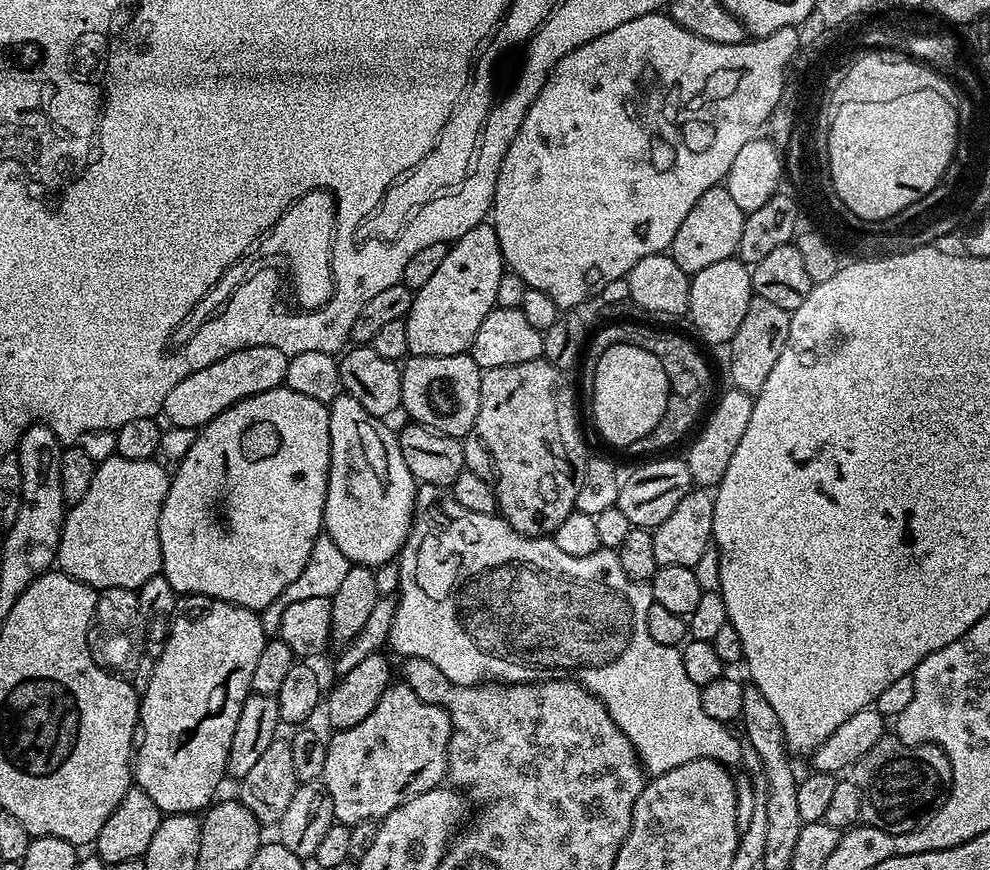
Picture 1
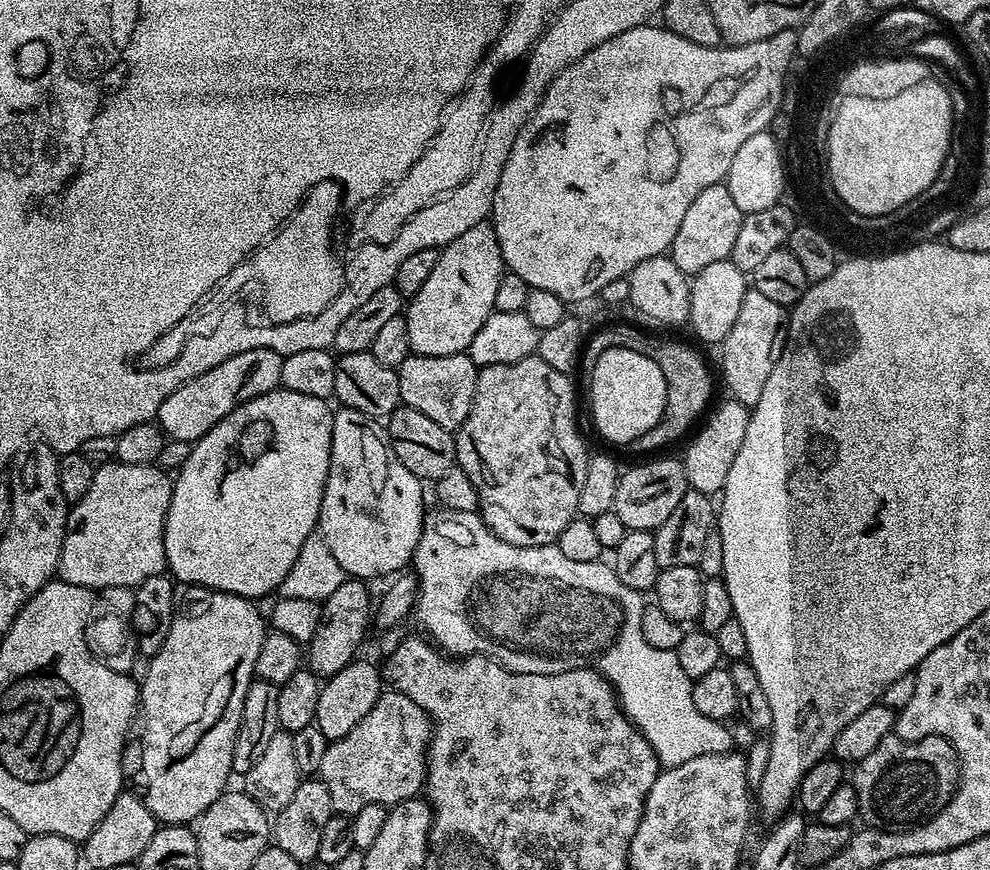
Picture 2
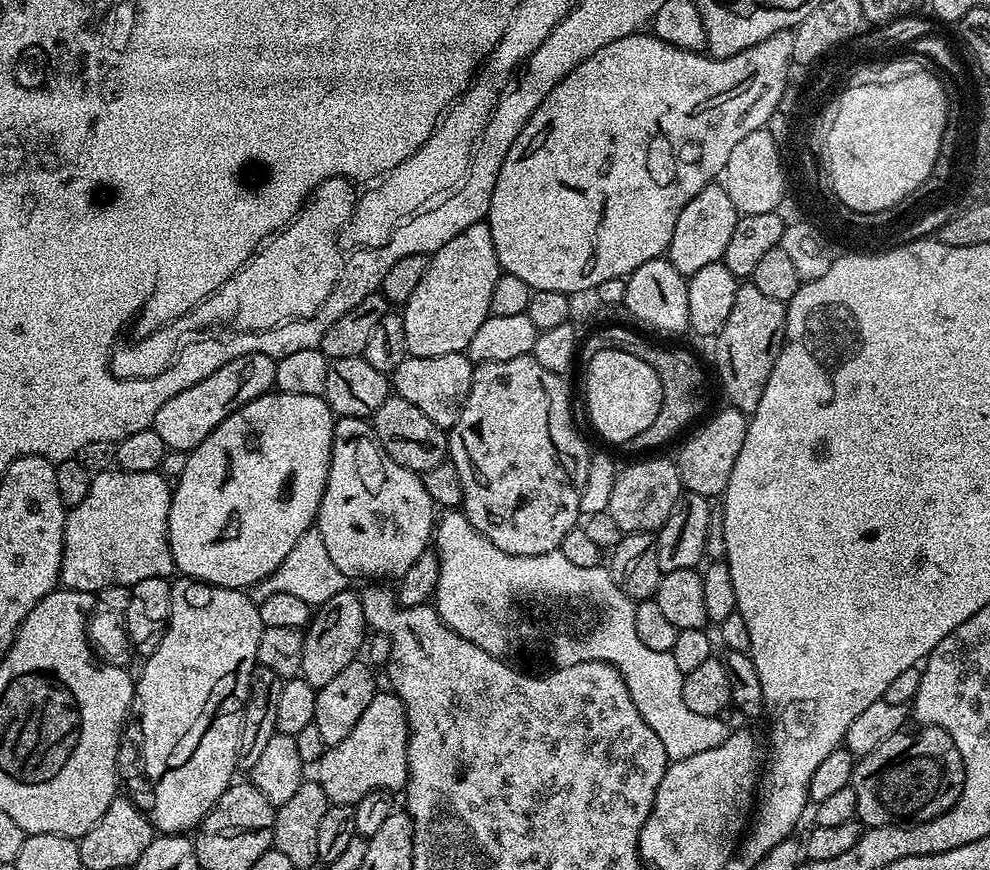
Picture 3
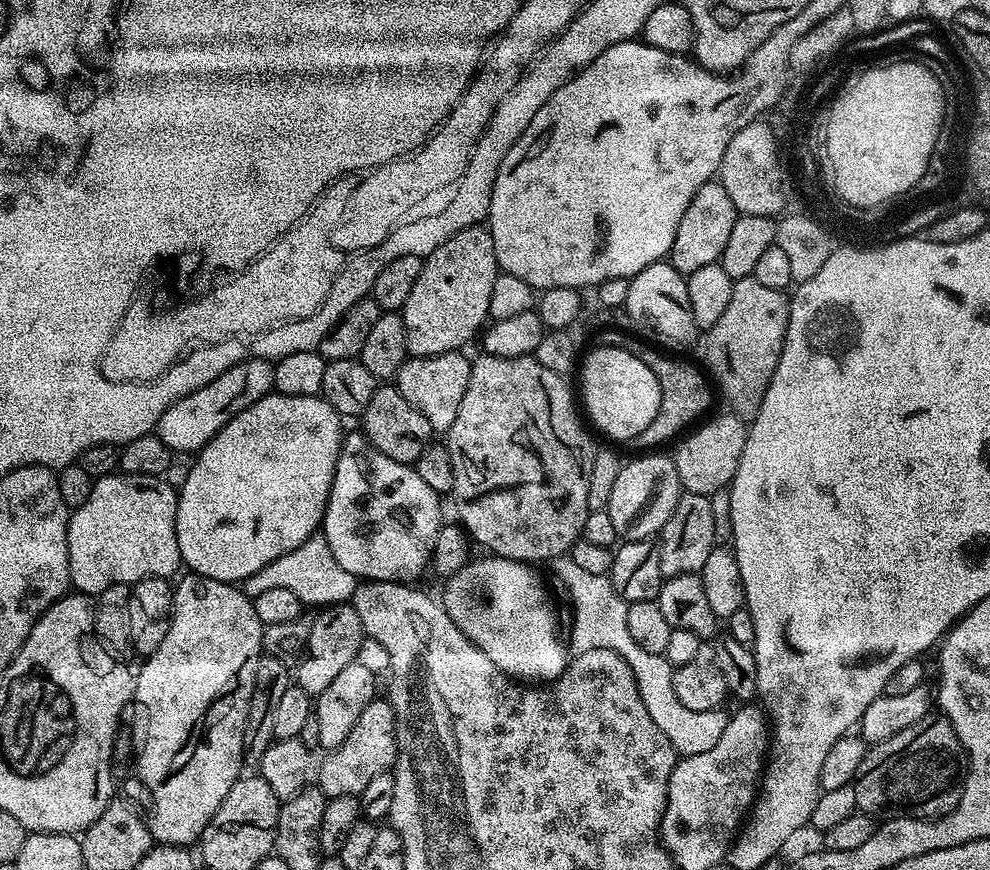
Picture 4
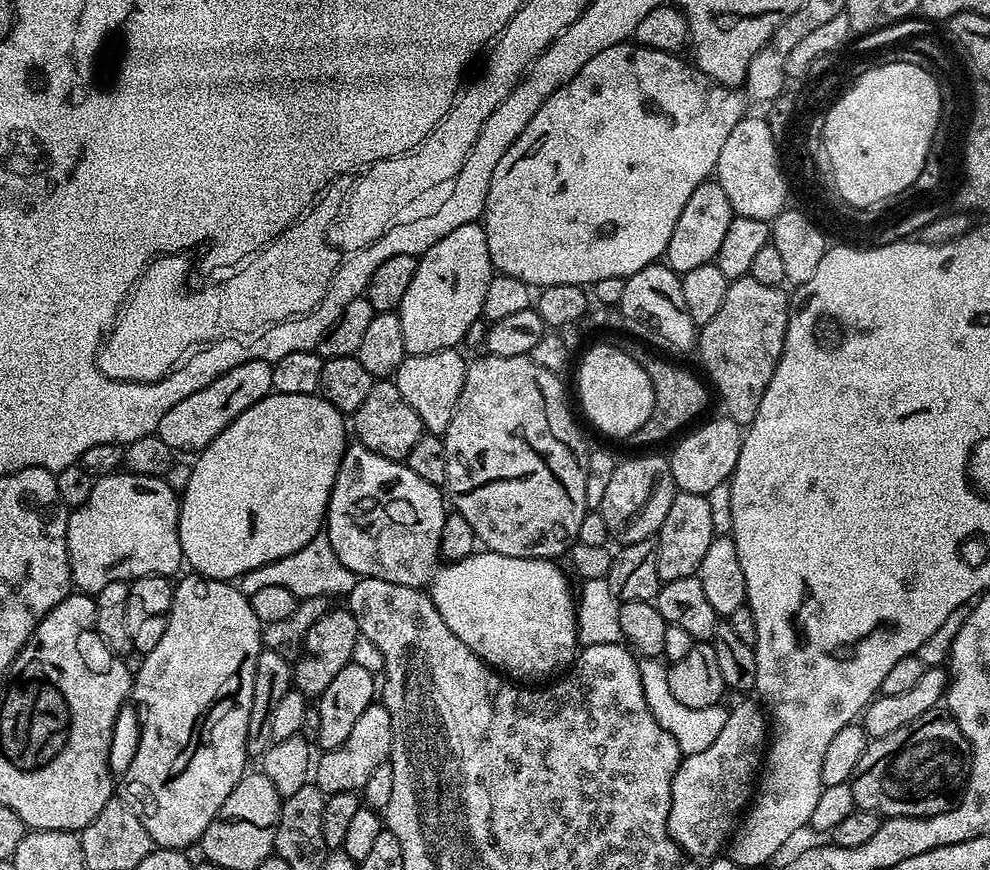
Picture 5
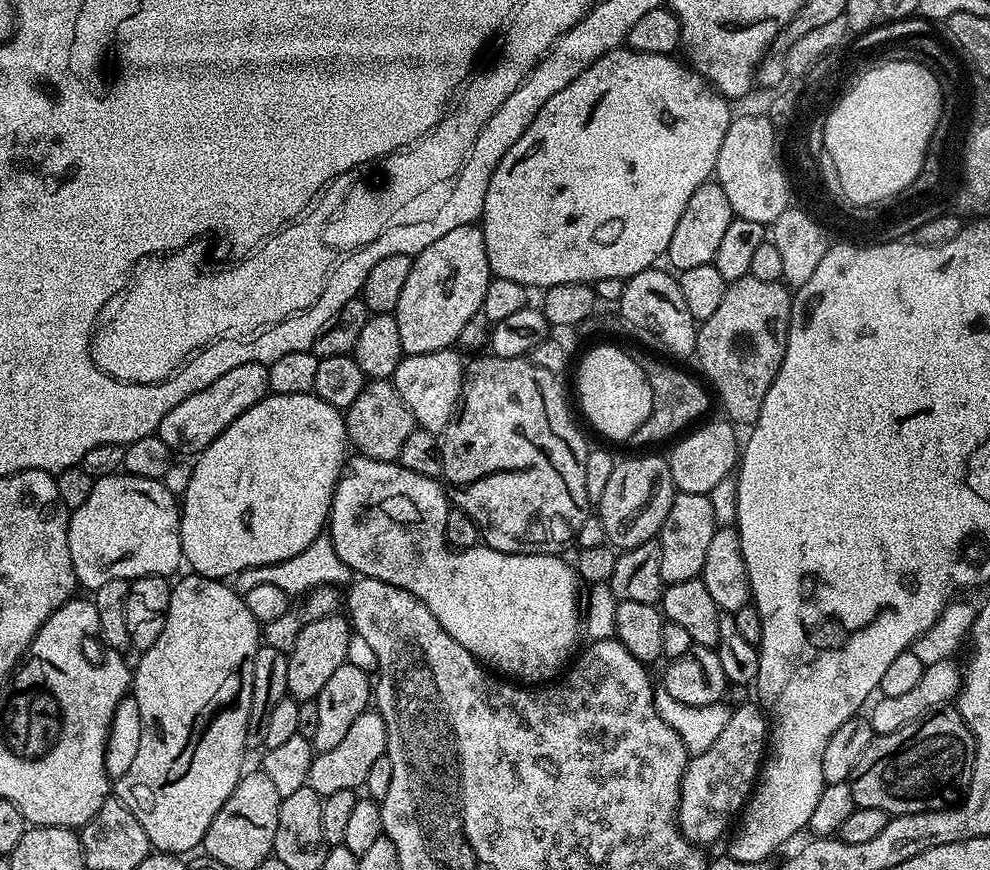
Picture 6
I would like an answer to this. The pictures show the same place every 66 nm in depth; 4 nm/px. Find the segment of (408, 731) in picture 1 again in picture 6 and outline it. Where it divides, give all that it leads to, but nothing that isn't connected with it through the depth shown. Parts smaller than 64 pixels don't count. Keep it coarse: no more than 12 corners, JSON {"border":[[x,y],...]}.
{"border":[[379,712],[358,714],[316,752],[307,787],[325,798],[364,788],[388,750]]}

